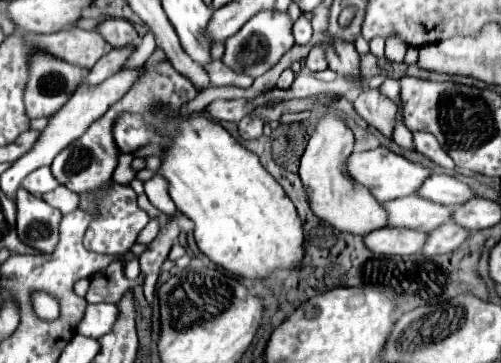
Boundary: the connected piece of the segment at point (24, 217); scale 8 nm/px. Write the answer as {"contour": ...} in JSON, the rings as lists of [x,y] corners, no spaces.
{"contour":[[[18,189],[16,207],[18,207],[18,237],[26,245],[42,253],[52,253],[54,247],[58,245],[58,227],[62,213],[50,207],[44,199],[28,193],[26,189]]]}

